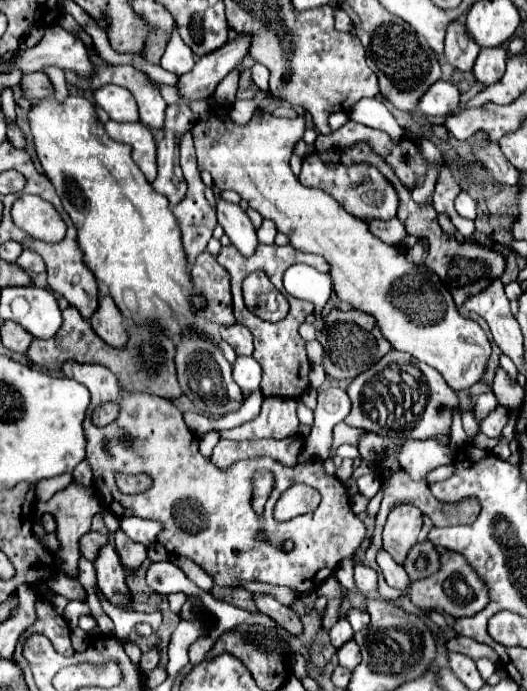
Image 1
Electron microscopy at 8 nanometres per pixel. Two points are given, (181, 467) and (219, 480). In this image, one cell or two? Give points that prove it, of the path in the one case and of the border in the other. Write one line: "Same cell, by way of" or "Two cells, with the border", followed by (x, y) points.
Same cell, by way of (200, 474)

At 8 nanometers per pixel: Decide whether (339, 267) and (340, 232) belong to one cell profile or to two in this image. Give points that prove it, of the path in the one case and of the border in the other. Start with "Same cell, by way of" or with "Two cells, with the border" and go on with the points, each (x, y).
Same cell, by way of (342, 250)

